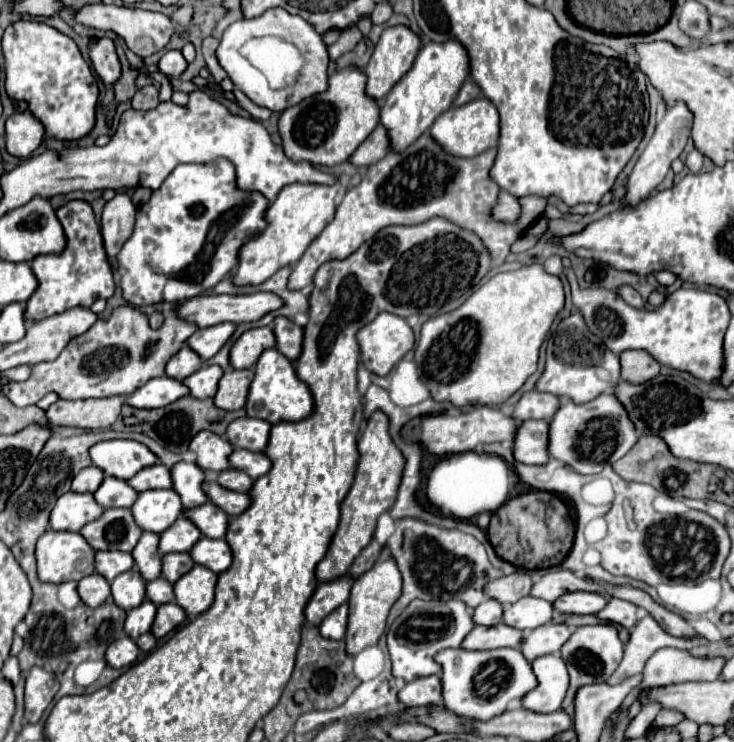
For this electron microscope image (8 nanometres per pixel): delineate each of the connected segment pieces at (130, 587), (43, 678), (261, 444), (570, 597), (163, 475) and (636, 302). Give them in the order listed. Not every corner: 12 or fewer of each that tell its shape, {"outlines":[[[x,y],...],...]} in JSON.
{"outlines":[[[136,567],[120,573],[112,599],[124,611],[146,597],[144,579]],[[40,667],[26,675],[26,721],[38,723],[56,693]],[[240,417],[226,429],[234,447],[264,451],[270,423]],[[588,591],[564,593],[554,601],[560,613],[594,615],[606,599]],[[160,463],[144,467],[128,485],[138,493],[170,489],[170,469]],[[620,287],[618,295],[632,307],[644,309],[644,299],[632,287]]]}

